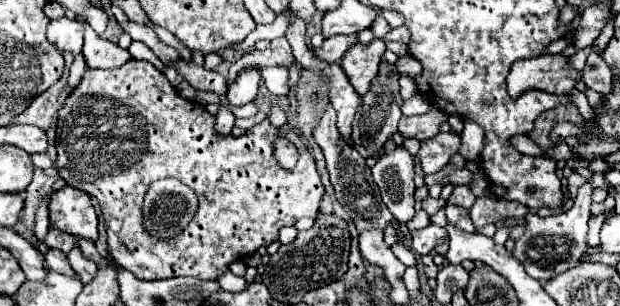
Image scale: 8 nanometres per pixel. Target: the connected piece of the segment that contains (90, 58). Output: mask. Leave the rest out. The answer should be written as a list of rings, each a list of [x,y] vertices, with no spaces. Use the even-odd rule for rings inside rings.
[[[77,17],[79,23],[85,27],[85,43],[83,43],[83,55],[87,61],[87,67],[91,69],[113,69],[119,65],[125,65],[131,61],[131,53],[127,49],[121,49],[119,45],[111,43],[109,39],[99,37],[85,17]]]

